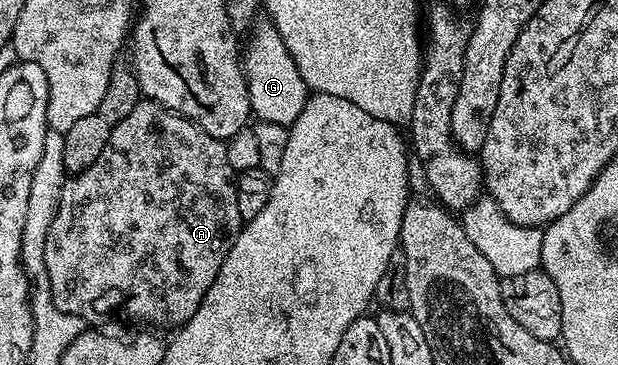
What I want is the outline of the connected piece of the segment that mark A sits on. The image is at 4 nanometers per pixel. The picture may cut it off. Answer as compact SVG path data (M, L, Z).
M141 100L135 105L133 112L129 112L129 116L125 116L125 120L121 120L121 124L113 128L105 148L101 148L101 156L97 156L91 166L68 178L71 179L64 184L63 191L58 191L53 224L49 228L49 236L45 236L45 272L51 289L51 303L75 320L99 318L118 306L123 306L129 317L136 318L139 322L152 322L155 326L178 328L190 320L193 312L197 312L205 292L209 292L209 288L217 280L221 264L225 264L225 256L229 256L229 248L233 248L235 237L244 225L242 216L237 212L235 178L227 162L226 145L220 139L206 134L191 119L174 114L158 102Z

